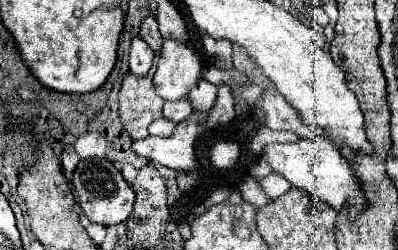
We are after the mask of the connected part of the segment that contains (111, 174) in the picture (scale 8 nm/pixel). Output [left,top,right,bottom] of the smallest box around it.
[72,159,136,227]

